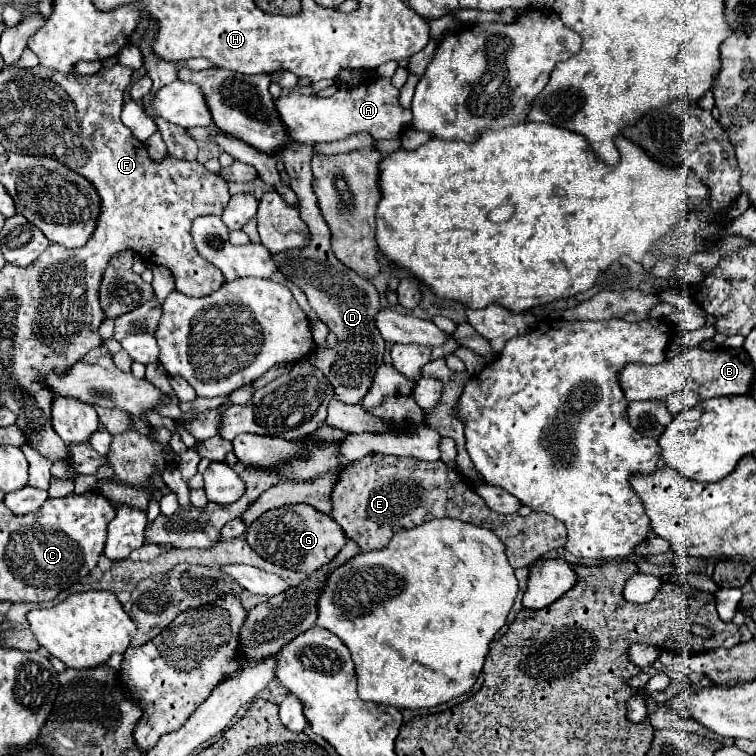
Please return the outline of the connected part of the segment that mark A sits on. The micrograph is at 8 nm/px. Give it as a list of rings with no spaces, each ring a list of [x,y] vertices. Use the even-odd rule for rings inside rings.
[[[370,79],[354,87],[340,87],[332,97],[290,93],[276,99],[276,105],[288,133],[298,143],[338,141],[356,133],[370,133],[374,139],[398,139],[412,123],[412,111],[400,105],[398,93],[390,79]]]

